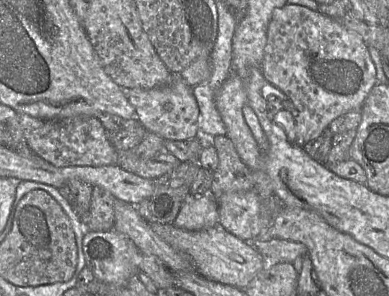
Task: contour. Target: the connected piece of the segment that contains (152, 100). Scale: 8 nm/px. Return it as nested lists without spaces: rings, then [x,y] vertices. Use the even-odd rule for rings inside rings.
[[[173,75],[171,83],[163,87],[126,90],[126,98],[135,108],[135,119],[147,132],[157,134],[165,141],[182,141],[200,137],[199,108],[193,97],[192,87],[180,75]]]

